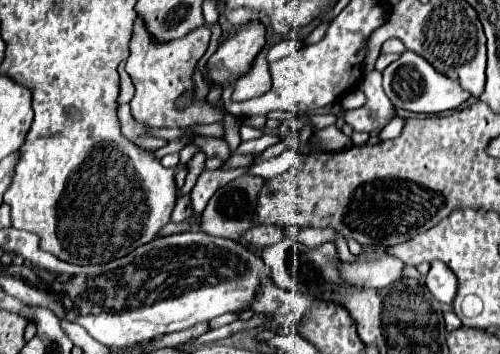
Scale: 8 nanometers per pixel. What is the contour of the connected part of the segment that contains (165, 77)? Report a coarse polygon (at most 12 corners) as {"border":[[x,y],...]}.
{"border":[[136,17],[126,71],[136,123],[218,123],[220,109],[194,101],[176,111],[206,53],[208,27],[162,43]]}

